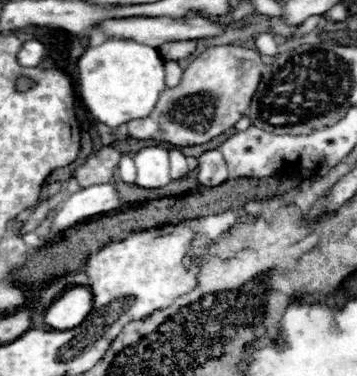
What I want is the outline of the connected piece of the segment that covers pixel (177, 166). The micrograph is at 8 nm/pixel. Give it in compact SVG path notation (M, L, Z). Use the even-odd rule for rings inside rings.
M172 148L172 150L170 150L170 176L172 176L172 180L180 180L180 178L184 178L186 174L188 174L186 156L184 156L180 150Z

